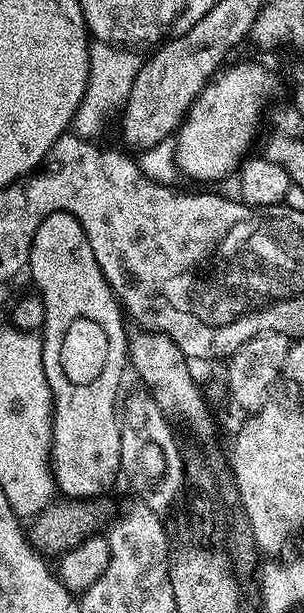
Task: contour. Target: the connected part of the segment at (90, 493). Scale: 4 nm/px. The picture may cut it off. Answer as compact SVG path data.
M55 211L40 221L28 264L28 275L34 278L38 286L36 294L42 299L46 314L40 334L44 377L48 377L48 389L54 398L54 440L50 446L50 468L54 471L54 486L65 498L96 499L107 494L106 490L120 479L122 470L118 386L122 383L122 370L128 367L128 326L122 305L100 269L88 237L78 239L78 227L74 227L74 235L66 235L58 219L62 219L62 223L70 223L66 213L58 215Z

